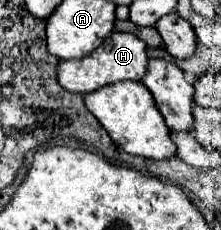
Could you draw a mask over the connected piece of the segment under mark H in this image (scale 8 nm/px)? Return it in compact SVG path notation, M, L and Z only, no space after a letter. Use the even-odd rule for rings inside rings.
M111 32L99 48L95 48L85 58L75 60L61 60L57 64L57 82L69 90L79 94L89 94L101 86L121 82L121 80L141 80L143 72L147 72L147 54L145 42L141 42L135 34L129 32Z

